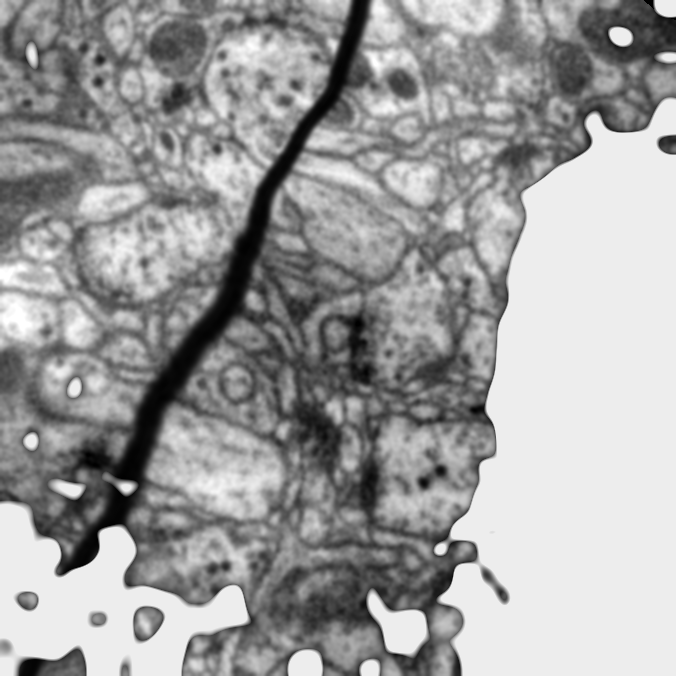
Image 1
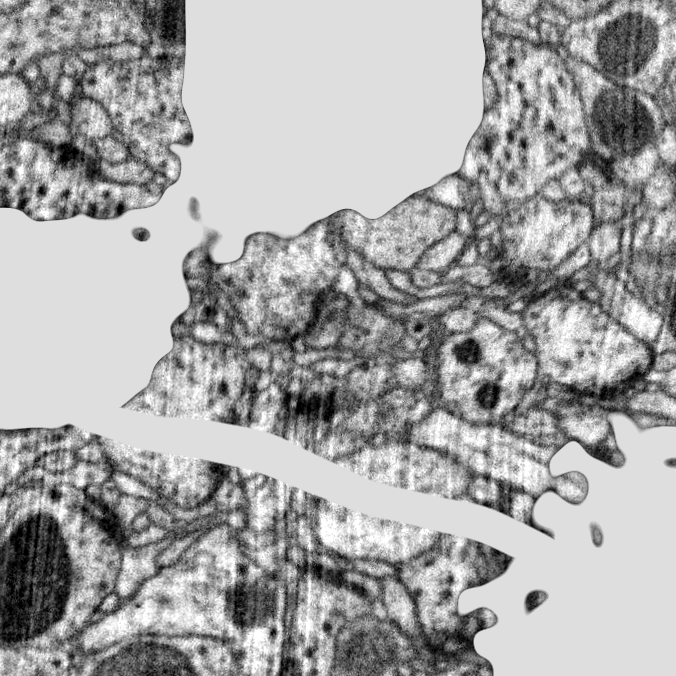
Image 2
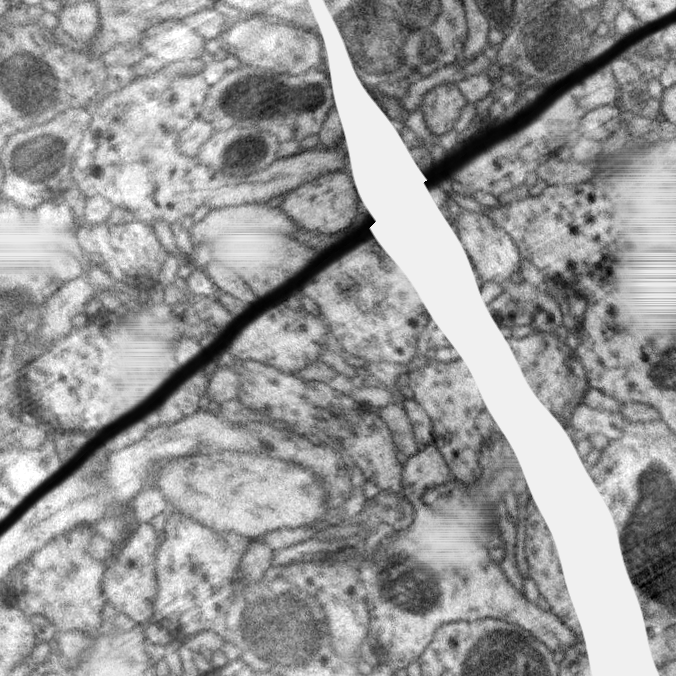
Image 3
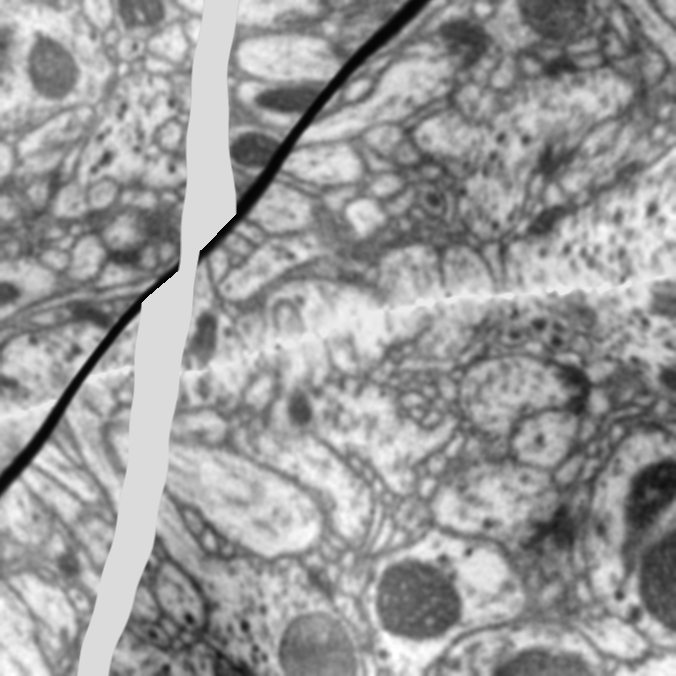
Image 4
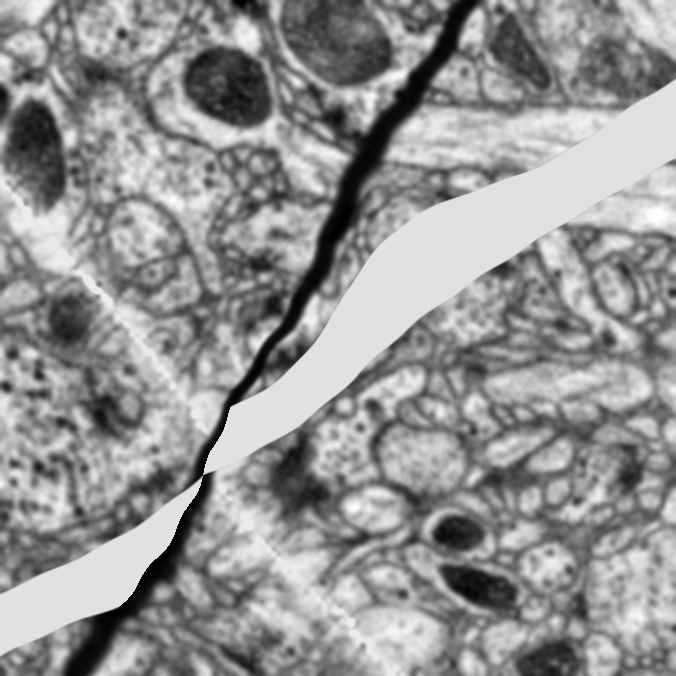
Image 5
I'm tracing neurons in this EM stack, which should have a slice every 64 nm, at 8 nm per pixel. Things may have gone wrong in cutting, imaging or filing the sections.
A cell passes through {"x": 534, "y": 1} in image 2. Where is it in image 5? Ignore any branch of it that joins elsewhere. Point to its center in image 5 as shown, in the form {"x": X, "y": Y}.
{"x": 497, "y": 640}

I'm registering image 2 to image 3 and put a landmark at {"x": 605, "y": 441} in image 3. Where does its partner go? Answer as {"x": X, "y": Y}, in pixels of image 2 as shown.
{"x": 86, "y": 488}

